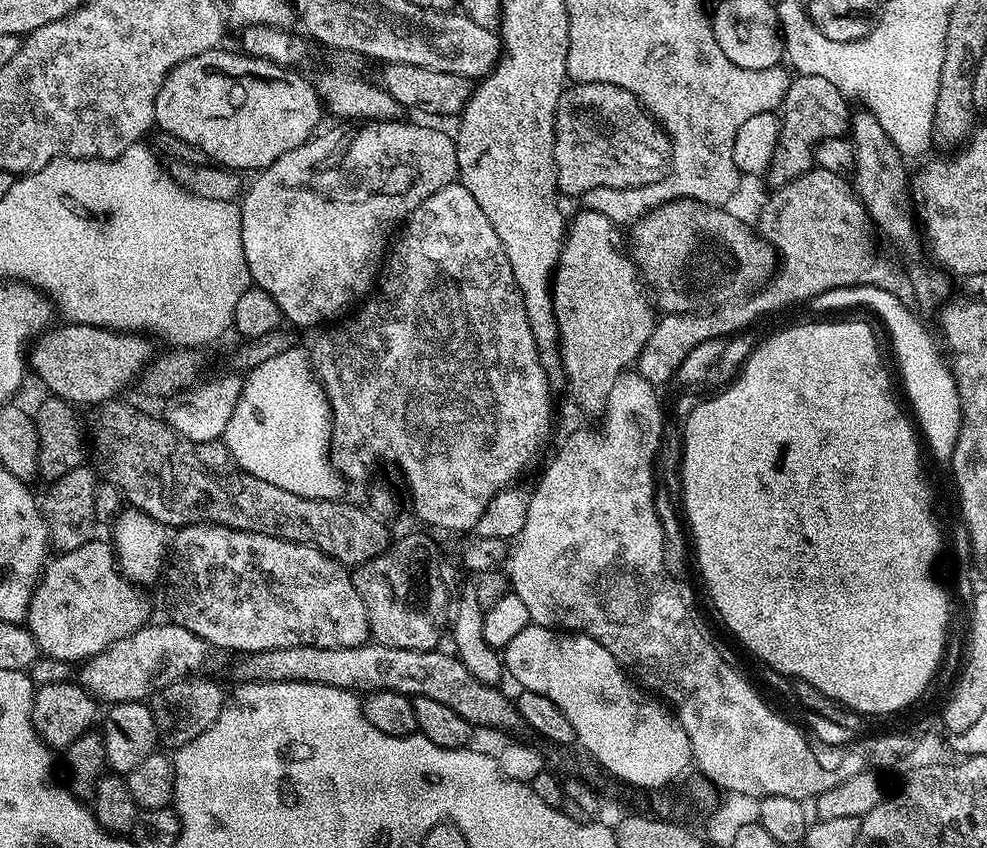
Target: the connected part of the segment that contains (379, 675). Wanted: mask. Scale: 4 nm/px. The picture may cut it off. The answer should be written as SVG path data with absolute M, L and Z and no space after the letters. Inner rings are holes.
M369 642L362 646L346 646L345 648L327 648L326 646L290 646L278 650L266 650L265 652L249 652L246 658L240 658L236 664L237 681L250 684L261 684L262 682L298 682L304 680L308 684L321 684L322 686L334 686L347 692L367 694L370 692L381 692L390 690L400 692L403 696L425 696L442 702L442 706L450 706L454 714L462 714L468 723L480 728L497 728L500 732L512 732L516 727L521 727L522 721L515 703L508 700L499 691L495 684L478 682L470 670L460 661L460 657L451 651L440 652L433 650L423 652L422 650L402 650L394 646L382 646L375 642Z

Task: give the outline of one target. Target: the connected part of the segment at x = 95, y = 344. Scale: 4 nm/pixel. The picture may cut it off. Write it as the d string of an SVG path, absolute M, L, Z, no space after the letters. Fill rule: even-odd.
M65 323L64 328L53 327L44 333L31 345L26 356L26 364L32 372L45 384L51 395L59 400L64 400L73 406L80 404L92 404L99 406L117 399L121 395L123 388L128 388L137 383L138 377L154 359L152 352L153 341L147 335L138 332L111 332L109 328L99 328L98 326L86 326L85 324Z

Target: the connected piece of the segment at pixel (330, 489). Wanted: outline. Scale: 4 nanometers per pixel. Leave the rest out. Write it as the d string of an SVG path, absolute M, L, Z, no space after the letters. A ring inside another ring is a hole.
M297 346L286 350L286 354L278 354L278 358L270 358L270 362L262 362L262 366L251 369L244 376L244 389L238 398L238 406L234 406L234 414L230 418L230 426L226 426L222 443L228 447L228 453L243 472L249 472L254 478L262 478L262 482L270 482L270 486L282 486L282 490L290 490L290 494L298 494L302 498L311 500L344 500L346 481L343 476L333 470L332 461L328 458L328 447L332 441L332 411L327 398L324 397L324 389L320 387L314 375L309 353L305 349L303 352L302 348Z

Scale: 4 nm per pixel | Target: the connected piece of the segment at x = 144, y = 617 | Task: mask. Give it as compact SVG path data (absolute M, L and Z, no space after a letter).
M93 538L78 546L78 550L60 552L57 560L52 558L47 561L26 617L28 632L45 657L83 662L89 656L106 650L106 646L118 642L118 638L126 638L149 623L148 600L140 593L143 591L120 571L120 566L116 563L116 549L107 539L100 539Z

